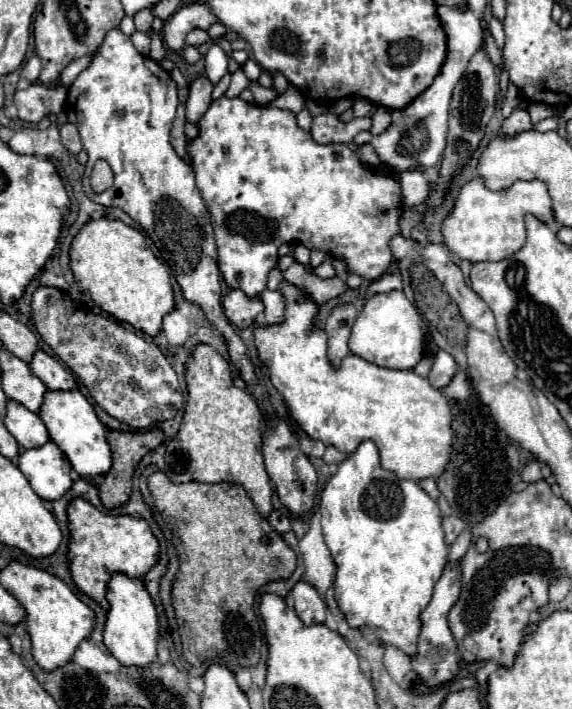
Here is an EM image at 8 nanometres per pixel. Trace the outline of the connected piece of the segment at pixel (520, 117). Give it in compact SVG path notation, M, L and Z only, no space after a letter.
M515 108L513 112L511 112L511 116L509 118L505 118L503 120L503 128L501 128L501 132L505 132L505 134L513 134L513 132L523 132L523 130L533 130L533 122L531 122L531 116L529 116L529 112L525 110L525 108Z

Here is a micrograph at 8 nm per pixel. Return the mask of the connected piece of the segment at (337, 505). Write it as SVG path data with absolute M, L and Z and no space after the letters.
M365 440L345 462L339 464L335 476L321 494L321 528L325 544L337 564L335 598L351 628L369 628L381 644L391 644L407 656L417 654L417 636L421 632L419 614L427 608L433 586L439 580L449 546L441 532L441 512L437 502L413 480L401 480L379 464L379 450Z

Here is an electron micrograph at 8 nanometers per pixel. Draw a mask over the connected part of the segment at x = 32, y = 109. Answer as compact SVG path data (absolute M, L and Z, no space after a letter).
M31 84L25 90L17 90L13 100L17 106L17 114L25 122L39 122L49 114L59 114L65 108L67 88Z

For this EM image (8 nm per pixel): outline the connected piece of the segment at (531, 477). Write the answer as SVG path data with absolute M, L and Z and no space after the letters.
M533 460L533 462L529 462L523 470L521 470L521 480L523 482L537 482L537 480L541 480L543 476L541 476L541 468L539 468L539 462L537 460Z

